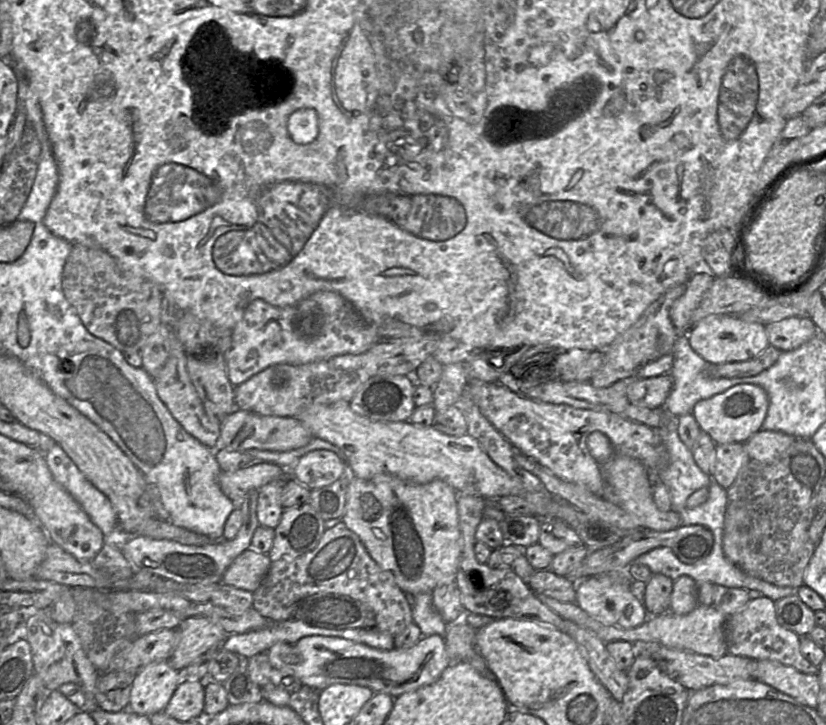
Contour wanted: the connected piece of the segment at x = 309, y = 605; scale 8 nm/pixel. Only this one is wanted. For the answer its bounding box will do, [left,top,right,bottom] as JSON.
[293,593,374,629]

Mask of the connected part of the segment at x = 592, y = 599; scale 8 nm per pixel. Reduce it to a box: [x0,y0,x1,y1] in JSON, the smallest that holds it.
[576,577,648,629]

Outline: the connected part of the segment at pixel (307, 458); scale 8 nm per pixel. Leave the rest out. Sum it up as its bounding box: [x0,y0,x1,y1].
[293,449,346,490]

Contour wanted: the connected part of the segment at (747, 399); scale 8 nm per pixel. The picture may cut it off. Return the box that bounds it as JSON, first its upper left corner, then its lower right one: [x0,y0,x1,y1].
[691,384,768,444]

